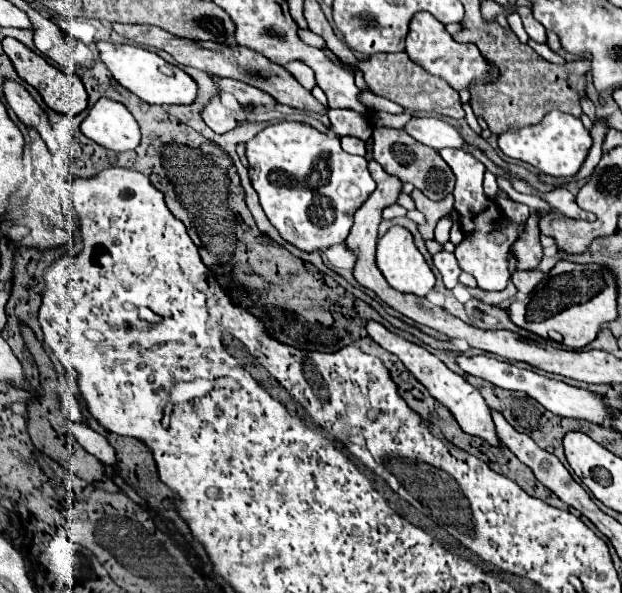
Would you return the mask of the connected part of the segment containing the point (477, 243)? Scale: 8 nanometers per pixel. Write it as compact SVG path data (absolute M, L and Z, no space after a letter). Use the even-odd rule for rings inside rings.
M443 149L439 151L443 161L451 167L457 177L457 185L453 191L455 211L459 213L459 223L463 231L463 241L455 247L453 255L461 267L461 271L471 273L477 279L477 287L483 291L503 291L511 279L509 273L509 249L519 239L521 225L505 217L505 213L497 207L493 199L489 199L483 191L483 173L485 165L475 159L465 149Z

